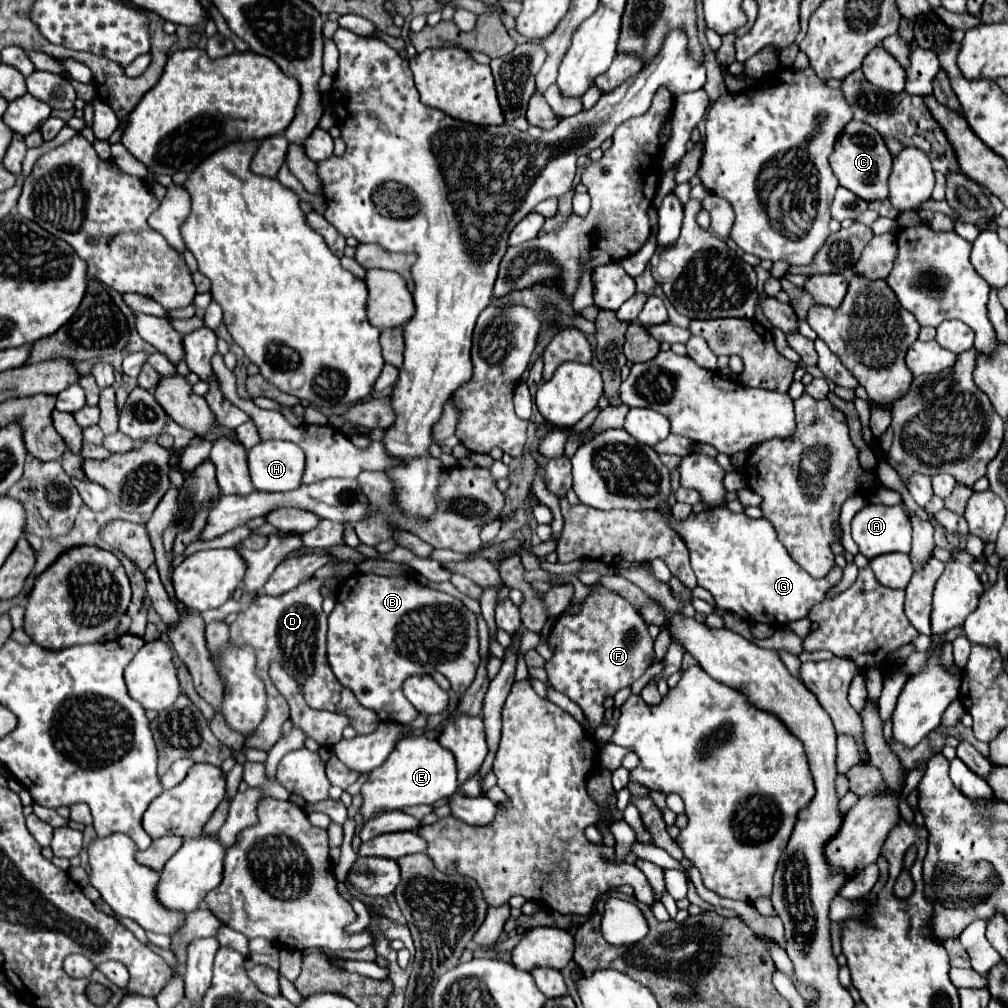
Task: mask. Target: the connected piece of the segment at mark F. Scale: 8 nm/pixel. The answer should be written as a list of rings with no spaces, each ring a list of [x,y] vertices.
[[[596,588],[580,614],[560,616],[548,642],[554,656],[544,664],[544,670],[552,688],[576,702],[592,728],[602,724],[604,700],[636,682],[654,660],[654,640],[648,634],[646,622],[628,600],[606,588]]]

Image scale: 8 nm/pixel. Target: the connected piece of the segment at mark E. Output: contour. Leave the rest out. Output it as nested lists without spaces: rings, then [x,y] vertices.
[[[414,736],[414,738],[402,738],[396,744],[396,750],[388,756],[388,760],[370,772],[368,782],[362,786],[362,816],[368,820],[372,812],[386,808],[386,810],[398,810],[404,806],[416,806],[416,804],[434,804],[440,798],[446,798],[458,790],[456,782],[456,760],[452,758],[452,752],[444,750],[436,738],[428,736]]]

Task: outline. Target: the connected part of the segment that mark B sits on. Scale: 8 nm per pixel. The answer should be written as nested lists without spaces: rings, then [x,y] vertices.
[[[354,574],[338,584],[336,606],[328,616],[328,664],[340,682],[354,692],[364,708],[374,710],[382,720],[394,720],[410,724],[418,712],[402,694],[402,682],[412,674],[440,672],[450,680],[454,692],[464,694],[476,676],[480,662],[478,654],[478,626],[476,616],[454,596],[422,586],[412,576],[378,576],[378,574]]]

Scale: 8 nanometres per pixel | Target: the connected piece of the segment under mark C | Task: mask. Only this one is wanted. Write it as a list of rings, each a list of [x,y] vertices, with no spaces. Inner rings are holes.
[[[852,120],[840,136],[834,154],[830,156],[830,166],[842,188],[848,188],[858,198],[872,202],[888,198],[888,176],[892,172],[892,160],[894,158],[886,148],[884,138],[872,126]]]

